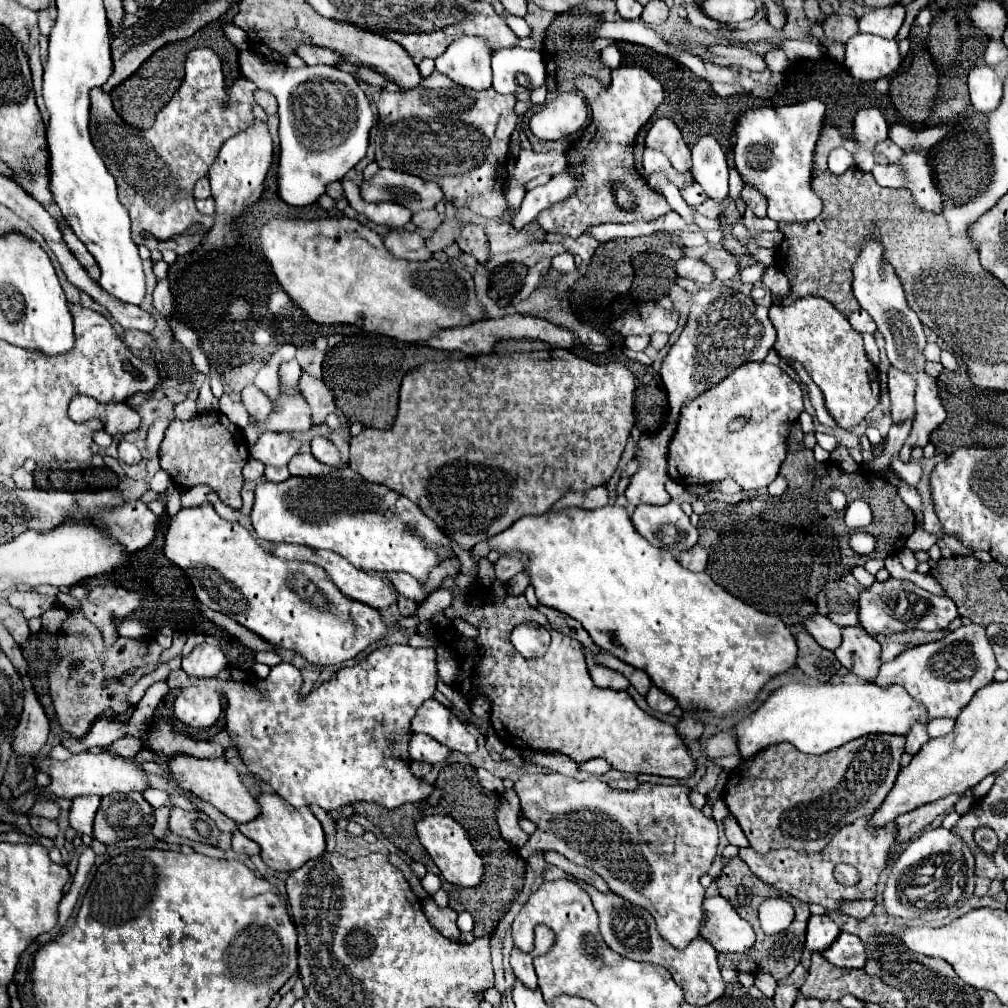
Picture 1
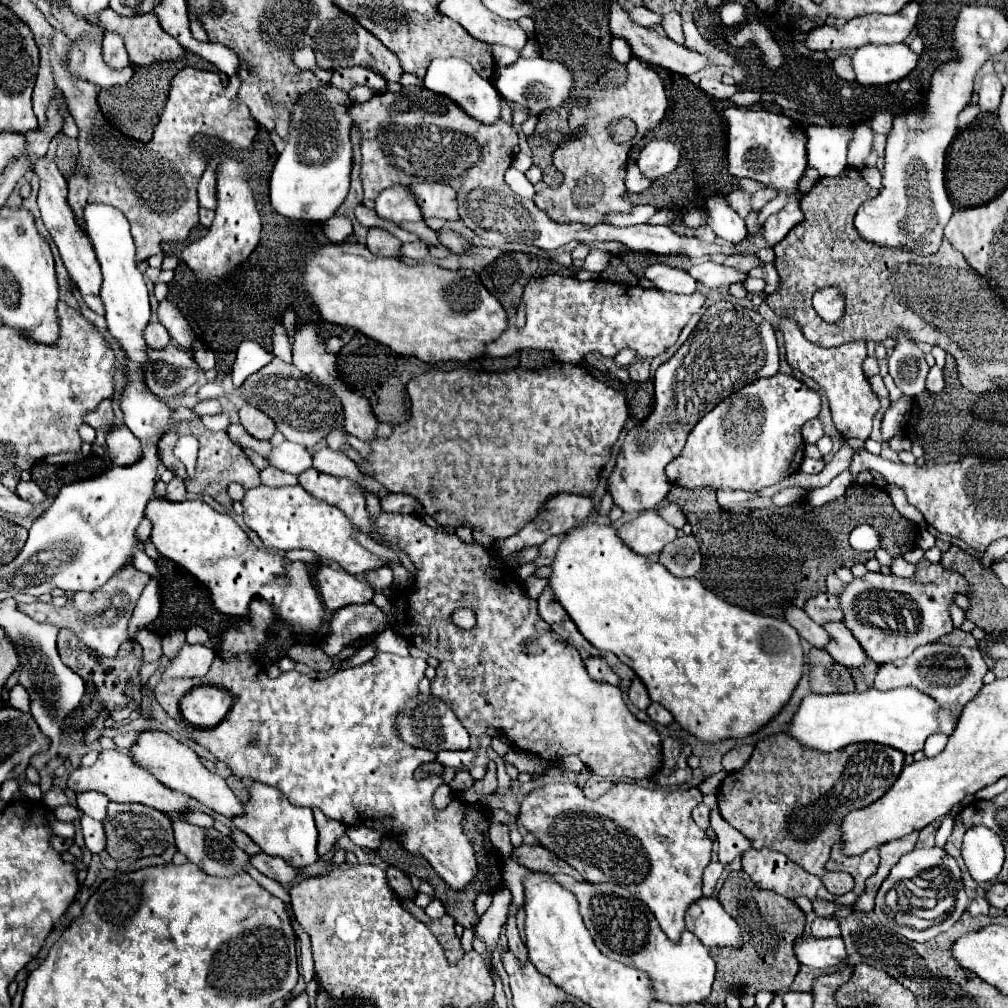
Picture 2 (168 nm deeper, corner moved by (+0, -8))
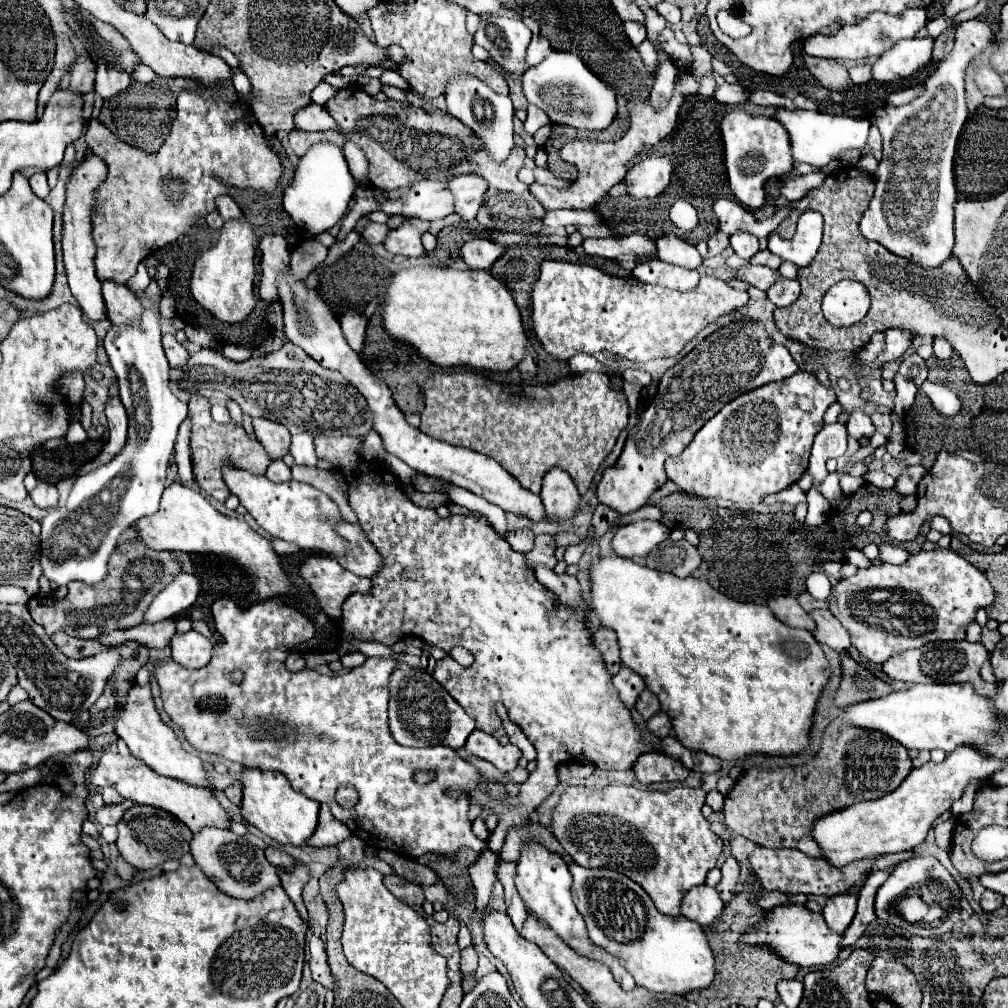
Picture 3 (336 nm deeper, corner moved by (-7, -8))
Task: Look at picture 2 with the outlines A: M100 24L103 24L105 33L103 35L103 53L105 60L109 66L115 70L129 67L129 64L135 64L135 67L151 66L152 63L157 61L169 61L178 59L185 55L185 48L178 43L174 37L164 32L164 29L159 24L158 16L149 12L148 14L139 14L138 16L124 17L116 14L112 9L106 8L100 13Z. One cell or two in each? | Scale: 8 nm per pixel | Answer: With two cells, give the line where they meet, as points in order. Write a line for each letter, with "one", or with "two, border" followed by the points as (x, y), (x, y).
A: two, border (105, 31), (112, 28), (122, 34), (127, 56), (131, 62)

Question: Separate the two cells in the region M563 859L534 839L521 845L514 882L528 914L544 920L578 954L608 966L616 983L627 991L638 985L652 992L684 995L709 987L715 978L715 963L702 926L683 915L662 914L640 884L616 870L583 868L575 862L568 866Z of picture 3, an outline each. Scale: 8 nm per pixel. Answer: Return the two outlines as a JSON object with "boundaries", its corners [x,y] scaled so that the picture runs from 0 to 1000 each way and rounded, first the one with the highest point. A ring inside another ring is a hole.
{"boundaries":[[[[530,832],[522,833],[517,838],[517,844],[512,856],[510,875],[523,901],[524,907],[540,913],[545,921],[549,922],[565,940],[573,946],[586,949],[587,952],[596,954],[604,959],[616,980],[625,982],[631,978],[631,974],[625,964],[598,939],[592,938],[584,932],[581,917],[567,893],[568,868],[556,846],[543,842],[542,839]]],[[[566,855],[564,860],[568,868],[567,893],[578,910],[584,932],[612,950],[628,968],[631,977],[638,978],[647,984],[672,987],[703,979],[709,970],[709,955],[696,919],[678,908],[670,910],[657,907],[648,898],[646,890],[642,888],[635,877],[611,863],[578,861],[570,855]]]]}

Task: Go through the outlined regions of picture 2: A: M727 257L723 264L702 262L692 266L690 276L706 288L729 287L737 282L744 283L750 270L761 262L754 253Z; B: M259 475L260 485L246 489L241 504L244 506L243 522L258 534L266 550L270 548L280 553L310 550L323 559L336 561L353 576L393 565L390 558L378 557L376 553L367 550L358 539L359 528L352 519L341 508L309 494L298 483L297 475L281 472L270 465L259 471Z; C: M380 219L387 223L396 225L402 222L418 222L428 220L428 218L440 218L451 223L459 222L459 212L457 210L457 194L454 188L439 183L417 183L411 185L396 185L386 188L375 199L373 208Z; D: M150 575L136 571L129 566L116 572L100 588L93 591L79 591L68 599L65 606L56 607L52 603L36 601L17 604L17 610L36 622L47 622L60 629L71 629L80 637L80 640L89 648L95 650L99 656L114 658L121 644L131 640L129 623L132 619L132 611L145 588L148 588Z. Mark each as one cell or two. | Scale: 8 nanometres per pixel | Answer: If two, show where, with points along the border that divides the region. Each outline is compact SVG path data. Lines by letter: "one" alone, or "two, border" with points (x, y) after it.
A: two, border (722, 264), (737, 271), (748, 273)
B: two, border (260, 483), (270, 486), (297, 483)
C: two, border (407, 185), (415, 202), (423, 218)
D: one

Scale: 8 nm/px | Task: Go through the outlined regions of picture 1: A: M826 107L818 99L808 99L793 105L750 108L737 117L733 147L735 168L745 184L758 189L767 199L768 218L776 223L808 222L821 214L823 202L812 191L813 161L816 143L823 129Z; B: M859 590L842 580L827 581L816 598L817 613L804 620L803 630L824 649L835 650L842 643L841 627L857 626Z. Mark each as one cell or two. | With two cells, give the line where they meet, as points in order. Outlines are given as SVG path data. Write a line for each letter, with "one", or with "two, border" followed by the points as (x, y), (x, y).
A: one
B: two, border (817, 613), (825, 615), (840, 627)

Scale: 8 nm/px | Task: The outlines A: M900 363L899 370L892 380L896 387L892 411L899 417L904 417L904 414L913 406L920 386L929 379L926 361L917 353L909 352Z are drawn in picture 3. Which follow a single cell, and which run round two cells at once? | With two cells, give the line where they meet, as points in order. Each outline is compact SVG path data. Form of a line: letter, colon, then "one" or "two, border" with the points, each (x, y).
A: two, border (897, 373), (910, 380), (918, 388)

